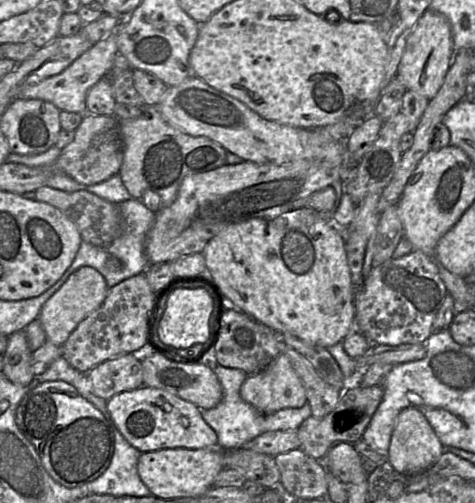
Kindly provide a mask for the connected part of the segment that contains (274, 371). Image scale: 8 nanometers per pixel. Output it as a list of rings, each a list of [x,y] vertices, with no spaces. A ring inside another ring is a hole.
[[[283,353],[260,372],[248,375],[241,385],[240,396],[265,414],[286,408],[301,408],[307,402],[303,383],[290,359]]]

